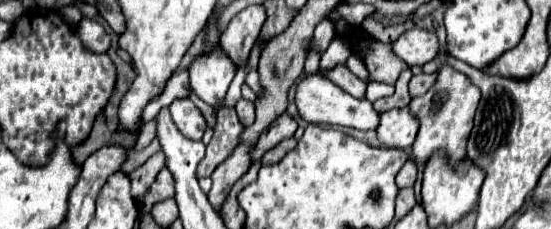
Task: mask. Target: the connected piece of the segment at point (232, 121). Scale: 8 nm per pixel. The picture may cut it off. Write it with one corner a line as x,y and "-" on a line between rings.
223,107
217,113
217,125
211,143
207,145
207,155
197,167
197,177
209,177
219,163
223,163
239,145
243,125
235,115
235,107

